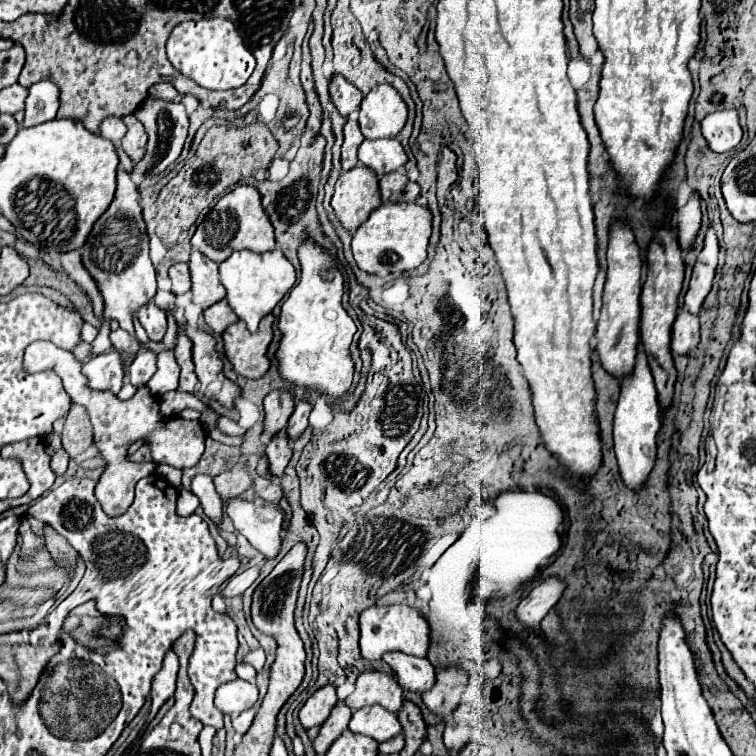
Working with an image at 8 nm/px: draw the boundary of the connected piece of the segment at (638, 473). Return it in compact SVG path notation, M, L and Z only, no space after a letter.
M638 343L638 355L634 371L620 381L620 399L614 413L614 451L620 465L620 475L624 483L638 491L646 483L646 475L652 471L656 461L656 435L660 429L660 405L654 379L648 367L648 359L642 343Z

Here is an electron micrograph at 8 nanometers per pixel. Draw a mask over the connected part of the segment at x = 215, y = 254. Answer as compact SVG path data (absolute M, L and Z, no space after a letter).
M236 185L230 193L220 197L220 201L206 213L204 221L198 225L192 247L202 251L208 259L222 263L230 253L240 249L250 249L254 253L266 253L274 249L274 227L262 209L260 193L250 185Z

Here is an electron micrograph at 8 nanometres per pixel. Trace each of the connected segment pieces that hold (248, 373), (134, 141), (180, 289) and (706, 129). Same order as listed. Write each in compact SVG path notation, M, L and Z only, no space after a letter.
M266 315L256 333L250 333L246 323L242 321L230 325L222 333L222 339L226 357L234 365L234 371L248 379L260 379L270 369L270 359L266 357L266 351L272 337L274 315Z
M126 115L124 117L124 123L128 127L128 133L124 135L122 139L122 149L126 151L126 155L138 163L142 161L142 155L146 153L146 141L148 141L148 135L142 127L142 123L134 117L134 115Z
M176 263L170 267L170 279L172 279L172 293L174 295L182 295L186 291L190 291L192 283L190 283L190 271L186 263Z
M719 110L706 115L701 122L701 131L708 149L714 153L730 151L743 136L736 110Z

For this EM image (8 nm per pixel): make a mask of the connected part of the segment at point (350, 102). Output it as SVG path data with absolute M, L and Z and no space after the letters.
M334 75L334 77L330 79L328 91L330 91L330 99L332 99L334 105L338 107L340 115L348 117L352 111L356 111L356 109L360 107L362 93L360 93L352 83L348 83L342 75Z

